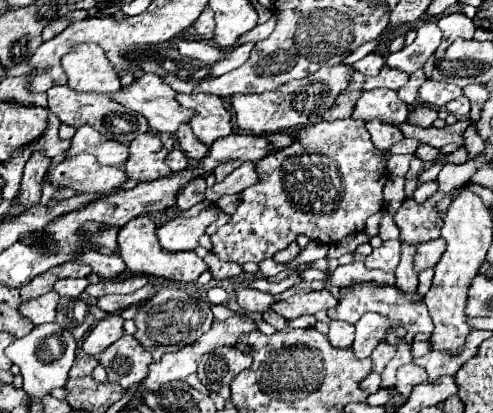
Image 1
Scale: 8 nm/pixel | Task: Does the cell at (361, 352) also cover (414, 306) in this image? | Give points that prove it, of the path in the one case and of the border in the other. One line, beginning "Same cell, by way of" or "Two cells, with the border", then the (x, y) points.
Two cells, with the border (355, 324), (362, 315), (369, 312), (374, 312), (388, 318), (391, 327), (385, 332), (383, 342)

